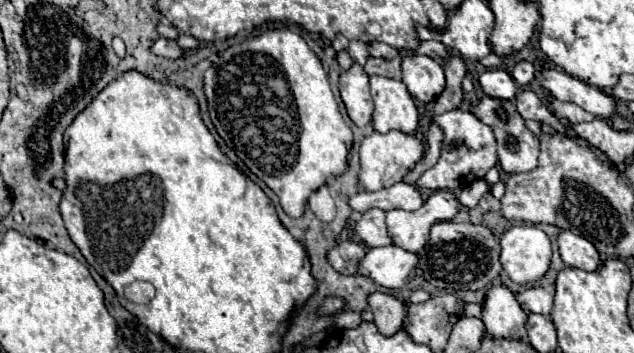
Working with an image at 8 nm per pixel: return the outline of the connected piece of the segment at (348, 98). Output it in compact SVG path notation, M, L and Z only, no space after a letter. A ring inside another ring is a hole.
M352 64L340 74L340 96L346 104L348 116L358 128L368 128L372 122L372 96L368 86L368 74L360 64Z

